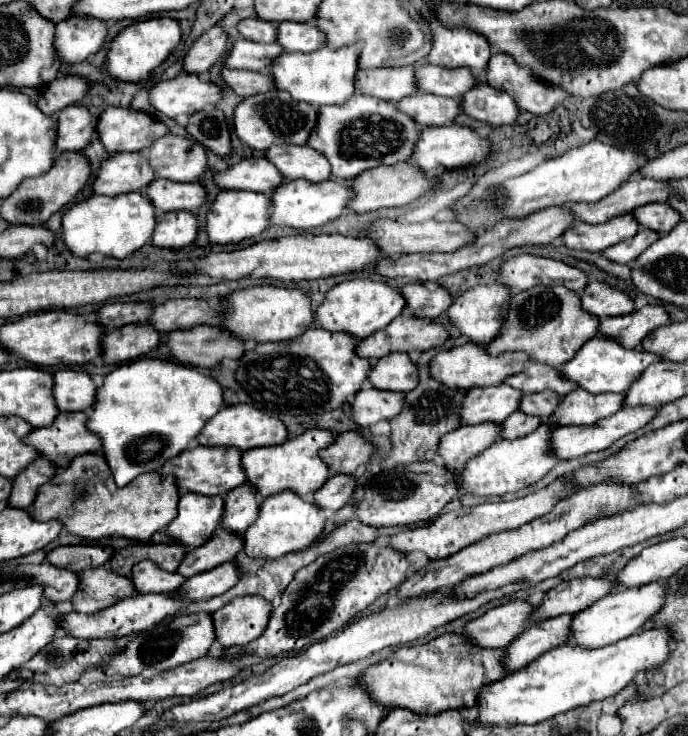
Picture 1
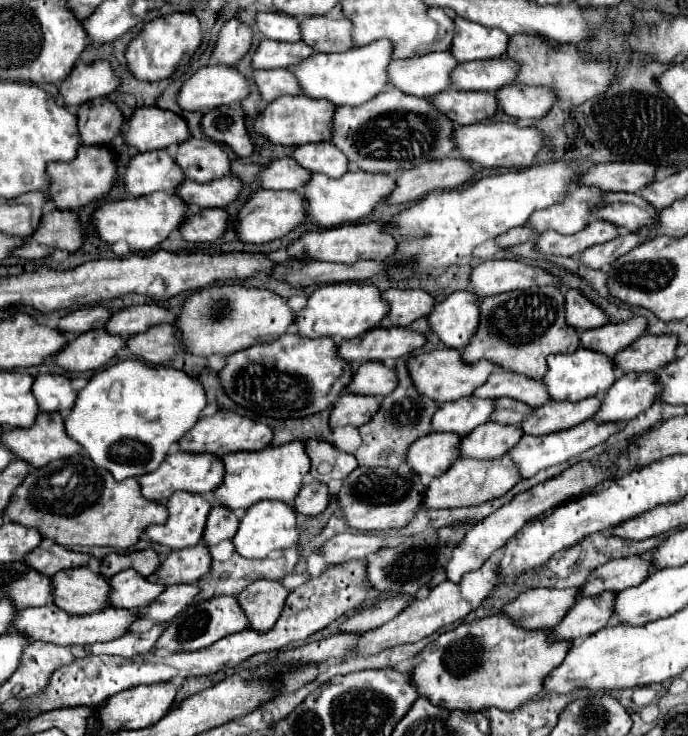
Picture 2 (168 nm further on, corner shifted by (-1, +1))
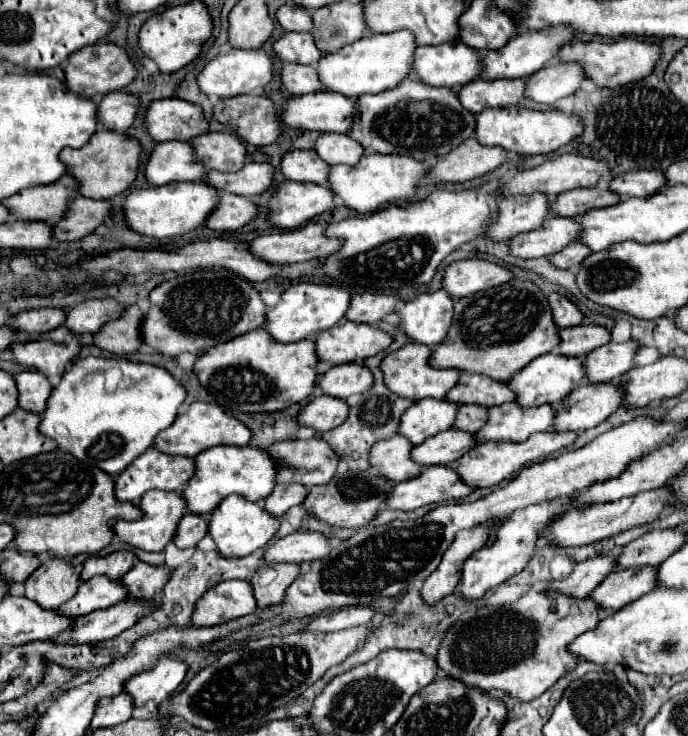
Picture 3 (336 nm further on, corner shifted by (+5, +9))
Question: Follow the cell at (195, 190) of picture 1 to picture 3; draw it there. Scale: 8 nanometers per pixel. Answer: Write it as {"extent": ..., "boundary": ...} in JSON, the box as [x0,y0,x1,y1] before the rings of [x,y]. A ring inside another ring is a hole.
{"extent":[208,163,274,195],"boundary":[[[246,163],[244,169],[236,173],[210,171],[208,183],[212,187],[220,187],[220,191],[236,193],[236,195],[258,195],[272,187],[274,167],[270,163]]]}

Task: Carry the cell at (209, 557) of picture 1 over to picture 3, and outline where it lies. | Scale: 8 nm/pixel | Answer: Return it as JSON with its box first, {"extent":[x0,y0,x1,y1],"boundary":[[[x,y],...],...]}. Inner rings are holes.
{"extent":[120,561,170,601],"boundary":[[[138,561],[120,581],[128,591],[128,599],[150,601],[160,593],[160,587],[168,579],[168,575],[170,575],[170,569],[166,565],[154,567]]]}

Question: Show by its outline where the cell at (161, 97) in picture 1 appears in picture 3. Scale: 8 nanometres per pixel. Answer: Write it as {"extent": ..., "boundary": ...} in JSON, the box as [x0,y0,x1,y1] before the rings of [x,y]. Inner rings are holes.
{"extent":[198,47,274,97],"boundary":[[[230,47],[228,53],[218,55],[214,61],[210,61],[202,73],[198,75],[198,87],[206,95],[218,95],[218,97],[234,97],[244,93],[254,93],[256,89],[266,87],[274,77],[274,63],[264,49],[238,49]]]}

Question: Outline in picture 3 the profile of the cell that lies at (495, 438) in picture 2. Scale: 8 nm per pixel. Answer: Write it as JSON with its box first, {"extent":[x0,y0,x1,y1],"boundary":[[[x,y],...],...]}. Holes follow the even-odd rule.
{"extent":[410,431,476,467],"boundary":[[[442,431],[432,439],[426,439],[422,445],[412,447],[410,459],[422,467],[430,465],[452,465],[464,451],[476,445],[472,435],[460,435],[460,431]]]}

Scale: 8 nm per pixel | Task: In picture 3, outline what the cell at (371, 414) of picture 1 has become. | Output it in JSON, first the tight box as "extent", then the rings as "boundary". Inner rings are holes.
{"extent":[296,397,348,433],"boundary":[[[314,397],[296,417],[298,425],[312,427],[318,433],[324,433],[328,429],[334,429],[336,425],[344,423],[348,417],[348,407],[346,401],[336,399],[336,397]]]}

